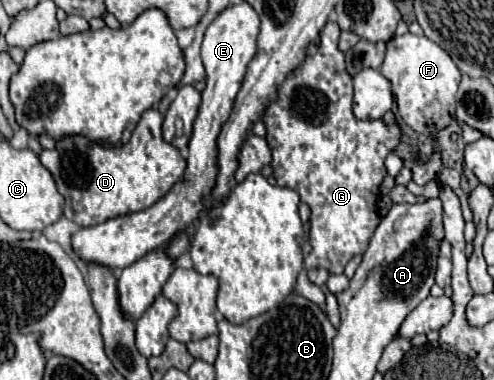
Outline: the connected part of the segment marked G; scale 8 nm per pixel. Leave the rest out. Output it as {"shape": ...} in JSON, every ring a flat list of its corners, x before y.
{"shape":[[327,23,321,31,317,49,319,63,301,63,287,79,277,87,277,99,265,107,263,123,267,127,267,143,273,151,273,175,279,187,291,187,299,193,301,201,311,207,311,253,305,257,305,269,323,267,331,275,343,273,345,265,367,249,367,243,379,223,377,199,381,181,387,175,385,157,399,145,401,127,397,123,387,125,383,119,359,121,353,115,353,77,345,69,345,55,337,47,339,25]]}

